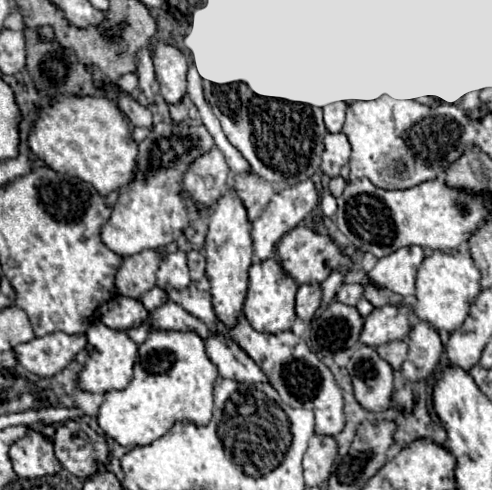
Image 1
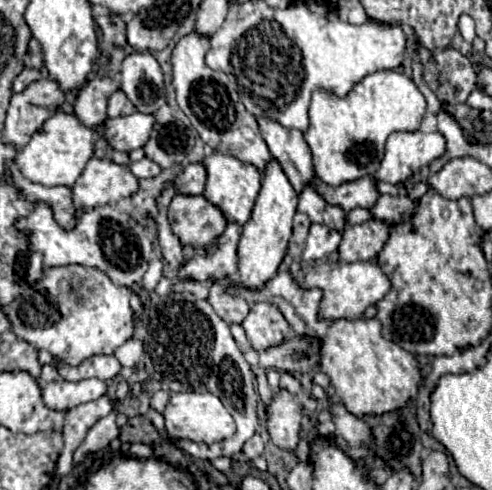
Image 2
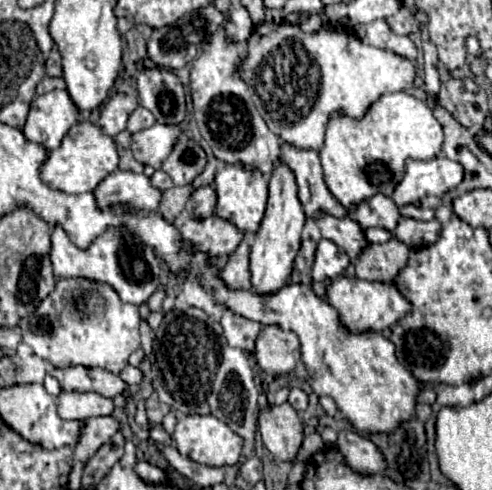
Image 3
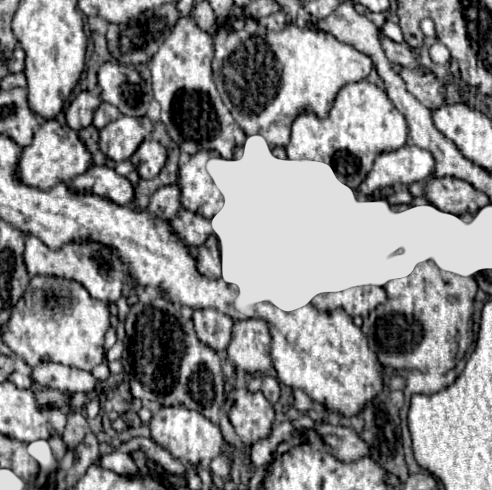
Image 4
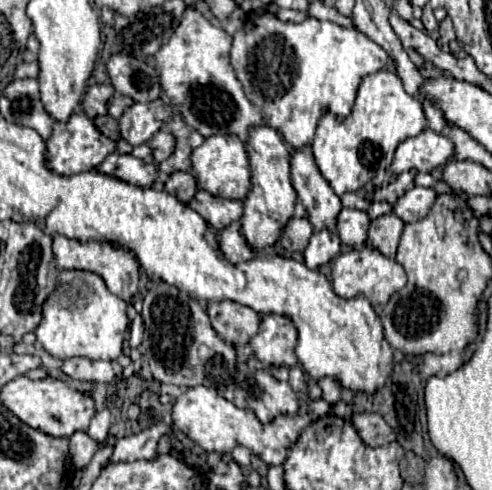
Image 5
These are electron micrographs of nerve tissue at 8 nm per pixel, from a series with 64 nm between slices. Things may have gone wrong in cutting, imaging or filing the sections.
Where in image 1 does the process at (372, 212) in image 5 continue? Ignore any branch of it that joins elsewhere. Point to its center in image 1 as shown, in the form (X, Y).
(154, 297)

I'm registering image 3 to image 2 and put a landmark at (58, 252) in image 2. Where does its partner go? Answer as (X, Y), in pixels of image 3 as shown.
(67, 263)

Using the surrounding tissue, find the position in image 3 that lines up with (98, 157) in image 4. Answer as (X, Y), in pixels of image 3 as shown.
(132, 160)

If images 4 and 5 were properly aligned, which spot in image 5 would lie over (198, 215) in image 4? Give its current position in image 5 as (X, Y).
(217, 197)

